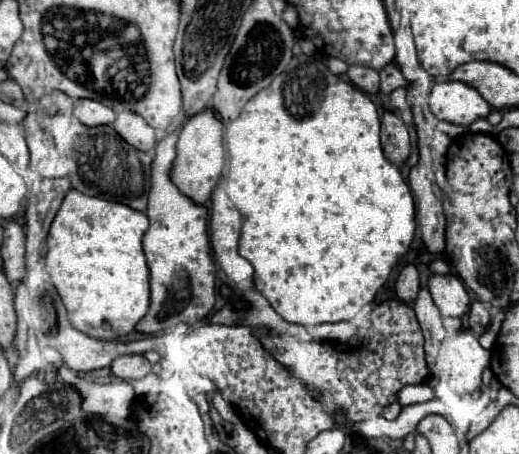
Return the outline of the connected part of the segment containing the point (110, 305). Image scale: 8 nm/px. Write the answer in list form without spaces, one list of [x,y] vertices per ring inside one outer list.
[[[70,190],[58,210],[50,234],[48,234],[48,252],[46,266],[50,280],[56,286],[66,310],[70,324],[94,338],[116,340],[130,334],[136,322],[148,312],[150,306],[150,284],[148,284],[148,266],[142,252],[142,236],[148,230],[148,216],[132,210],[120,202],[108,202],[104,198],[86,196],[78,190]]]

